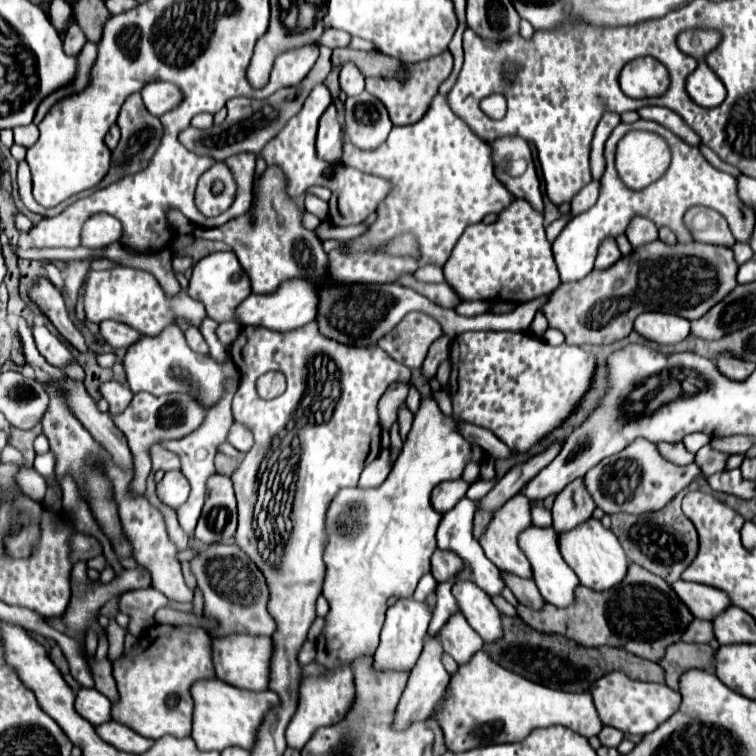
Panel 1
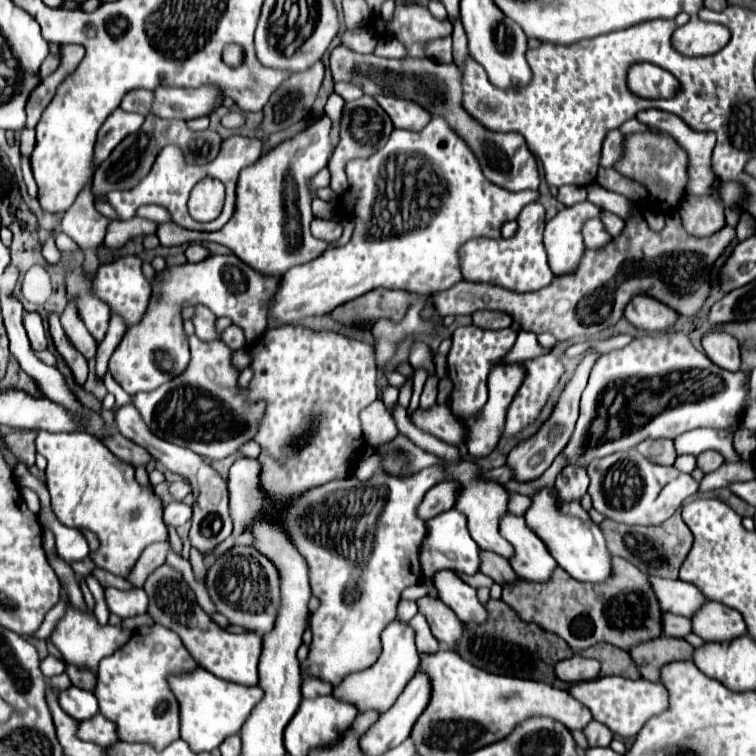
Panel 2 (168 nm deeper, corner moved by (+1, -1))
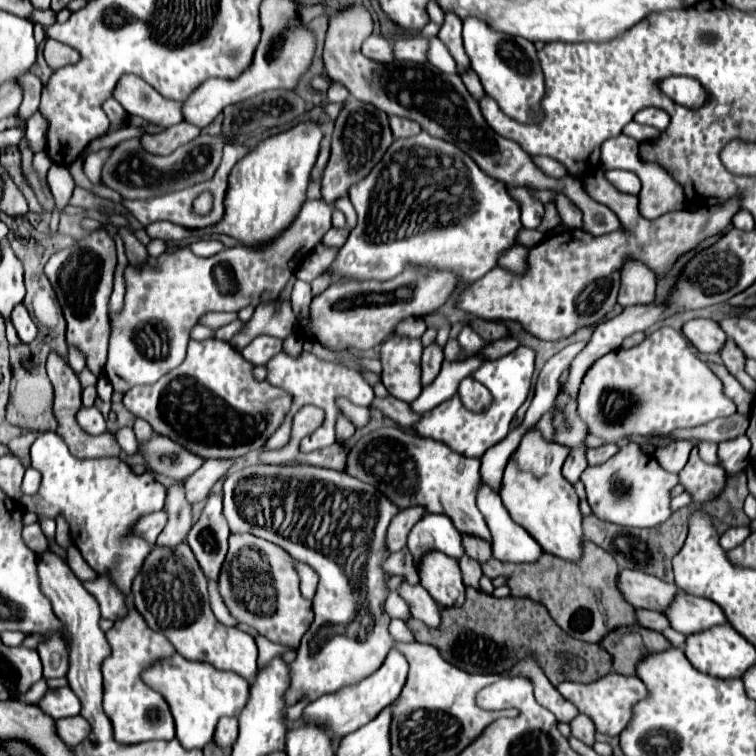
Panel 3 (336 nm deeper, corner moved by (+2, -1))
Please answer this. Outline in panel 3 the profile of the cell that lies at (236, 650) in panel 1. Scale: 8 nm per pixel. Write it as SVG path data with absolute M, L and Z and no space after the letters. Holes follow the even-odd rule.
M178 544L176 548L154 548L134 578L132 594L134 606L144 616L148 626L164 632L176 652L186 660L208 662L218 670L236 672L246 680L256 676L258 648L254 638L238 628L228 628L214 618L208 604L206 576L202 568L198 568L188 544Z

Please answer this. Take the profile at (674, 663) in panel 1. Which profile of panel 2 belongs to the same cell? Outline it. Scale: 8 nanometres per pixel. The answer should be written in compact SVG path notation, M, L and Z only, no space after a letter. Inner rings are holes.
M661 636L659 640L647 640L647 644L637 644L635 648L629 648L629 656L635 660L639 674L645 680L659 682L661 666L675 660L691 660L693 646L683 638Z

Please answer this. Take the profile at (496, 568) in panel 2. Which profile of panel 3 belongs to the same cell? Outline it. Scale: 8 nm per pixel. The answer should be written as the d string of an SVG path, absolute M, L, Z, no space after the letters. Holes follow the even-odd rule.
M464 536L464 548L466 548L466 554L478 560L480 564L492 558L492 546L486 540L478 540L476 536Z

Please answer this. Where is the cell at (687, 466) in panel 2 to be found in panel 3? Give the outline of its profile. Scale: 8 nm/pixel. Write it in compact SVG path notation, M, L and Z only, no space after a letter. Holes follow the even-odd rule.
M680 440L680 442L674 442L666 448L656 448L654 458L658 460L658 464L662 464L662 468L678 474L686 466L690 450L692 450L692 444L686 440Z

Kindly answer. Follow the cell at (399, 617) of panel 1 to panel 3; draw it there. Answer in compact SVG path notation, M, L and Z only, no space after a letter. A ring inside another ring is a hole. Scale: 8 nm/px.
M392 648L388 652L384 664L374 674L360 680L358 684L340 688L334 694L326 694L326 696L314 700L310 704L310 708L306 708L304 716L322 716L322 720L326 720L326 724L330 724L330 728L334 728L334 732L338 732L338 738L342 738L342 736L354 732L358 726L364 726L370 720L374 720L382 708L386 708L390 702L394 702L406 684L406 676L408 676L408 660L398 648Z

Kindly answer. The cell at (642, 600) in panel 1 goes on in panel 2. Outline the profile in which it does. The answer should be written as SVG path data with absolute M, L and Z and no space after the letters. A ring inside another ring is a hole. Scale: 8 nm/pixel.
M613 556L611 564L611 576L603 584L579 582L563 568L555 568L555 576L543 584L517 578L513 584L503 584L503 602L507 602L525 622L535 622L561 636L575 652L597 642L609 642L627 650L639 642L663 636L661 608L647 574L619 556Z

